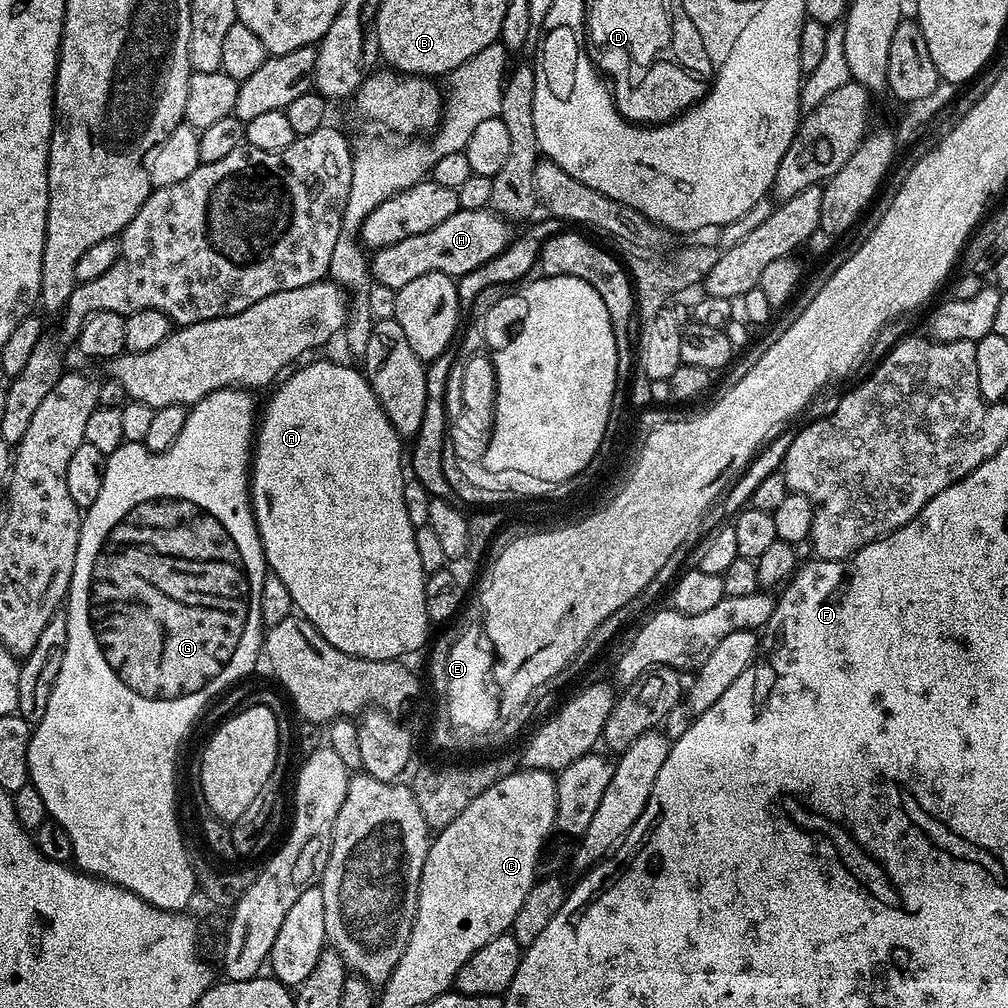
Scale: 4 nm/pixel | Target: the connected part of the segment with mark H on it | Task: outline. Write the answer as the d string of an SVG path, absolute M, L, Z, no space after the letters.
M491 207L482 210L461 208L450 214L446 222L434 226L434 230L426 230L426 234L414 234L385 248L375 249L370 256L370 271L377 285L389 290L406 286L406 282L414 282L414 278L422 278L422 274L431 272L459 278L470 270L478 270L478 266L490 262L490 258L508 248L508 228L509 221L492 211Z

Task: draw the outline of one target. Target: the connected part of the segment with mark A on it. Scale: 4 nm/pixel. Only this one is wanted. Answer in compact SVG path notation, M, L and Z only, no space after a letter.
M316 360L313 364L303 364L292 370L297 372L289 371L271 389L272 397L269 398L265 408L263 405L262 415L259 417L258 427L254 433L250 465L252 513L258 526L267 571L271 575L282 578L282 586L290 590L293 609L311 622L318 630L318 634L322 634L322 638L330 642L330 646L351 656L367 660L408 658L404 656L418 651L424 643L429 643L430 621L426 614L426 586L424 585L426 573L422 570L422 562L418 558L418 546L414 542L416 527L412 525L406 514L406 498L402 498L406 479L406 464L405 461L404 464L400 461L402 438L396 433L394 426L390 426L390 418L386 418L386 410L382 410L374 390L368 385L368 379L359 367L351 368L350 365L339 364L336 360Z

